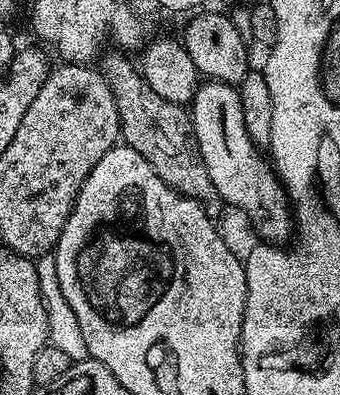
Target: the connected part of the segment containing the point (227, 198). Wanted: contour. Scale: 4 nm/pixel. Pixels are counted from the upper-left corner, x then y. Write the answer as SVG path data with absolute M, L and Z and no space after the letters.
M202 82L193 97L191 118L193 136L197 138L197 148L203 157L203 165L207 165L207 173L211 173L211 181L219 193L222 204L229 206L230 203L231 206L238 207L253 222L254 229L261 234L260 238L264 242L270 245L288 244L295 235L295 220L289 195L278 179L272 162L263 154L262 148L253 142L247 133L247 125L243 125L243 105L239 101L236 86L232 83Z

